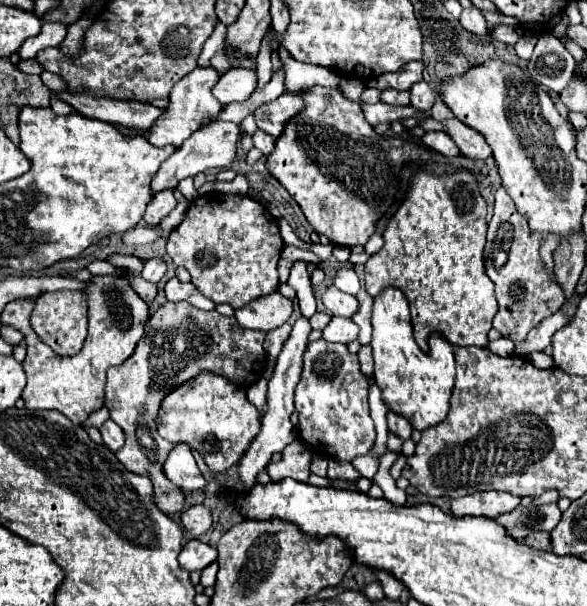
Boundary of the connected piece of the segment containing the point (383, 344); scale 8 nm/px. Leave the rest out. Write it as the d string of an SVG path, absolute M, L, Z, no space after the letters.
M383 289L379 297L373 301L373 359L375 359L375 383L381 389L381 399L389 411L405 417L413 429L425 431L427 427L435 427L449 413L449 399L455 385L455 359L453 347L441 335L431 335L429 339L429 353L423 353L413 339L411 317L409 317L409 303L399 289Z

